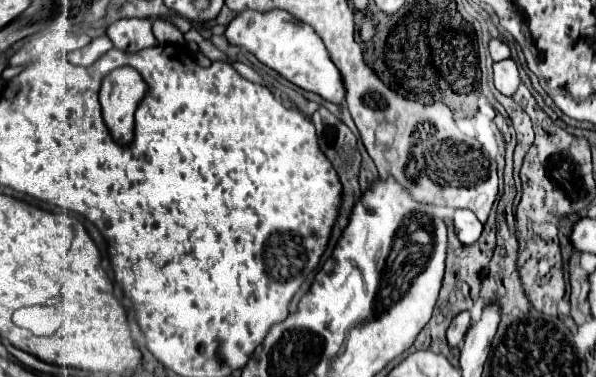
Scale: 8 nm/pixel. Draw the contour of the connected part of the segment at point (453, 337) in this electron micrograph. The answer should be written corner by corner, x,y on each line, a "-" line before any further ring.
461,312
453,318
449,330
447,330
447,340
451,346
461,346
463,338
465,338
465,332
469,328
469,322
471,322
471,314
469,312

